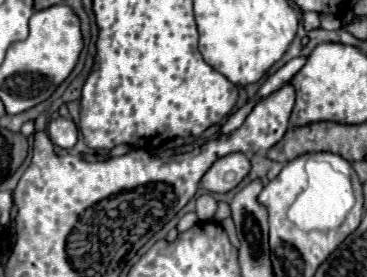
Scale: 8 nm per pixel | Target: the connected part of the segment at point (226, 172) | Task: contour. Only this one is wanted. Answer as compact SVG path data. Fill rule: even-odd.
M242 152L228 154L216 160L214 166L204 174L202 186L210 192L228 192L248 176L250 168L252 164Z

